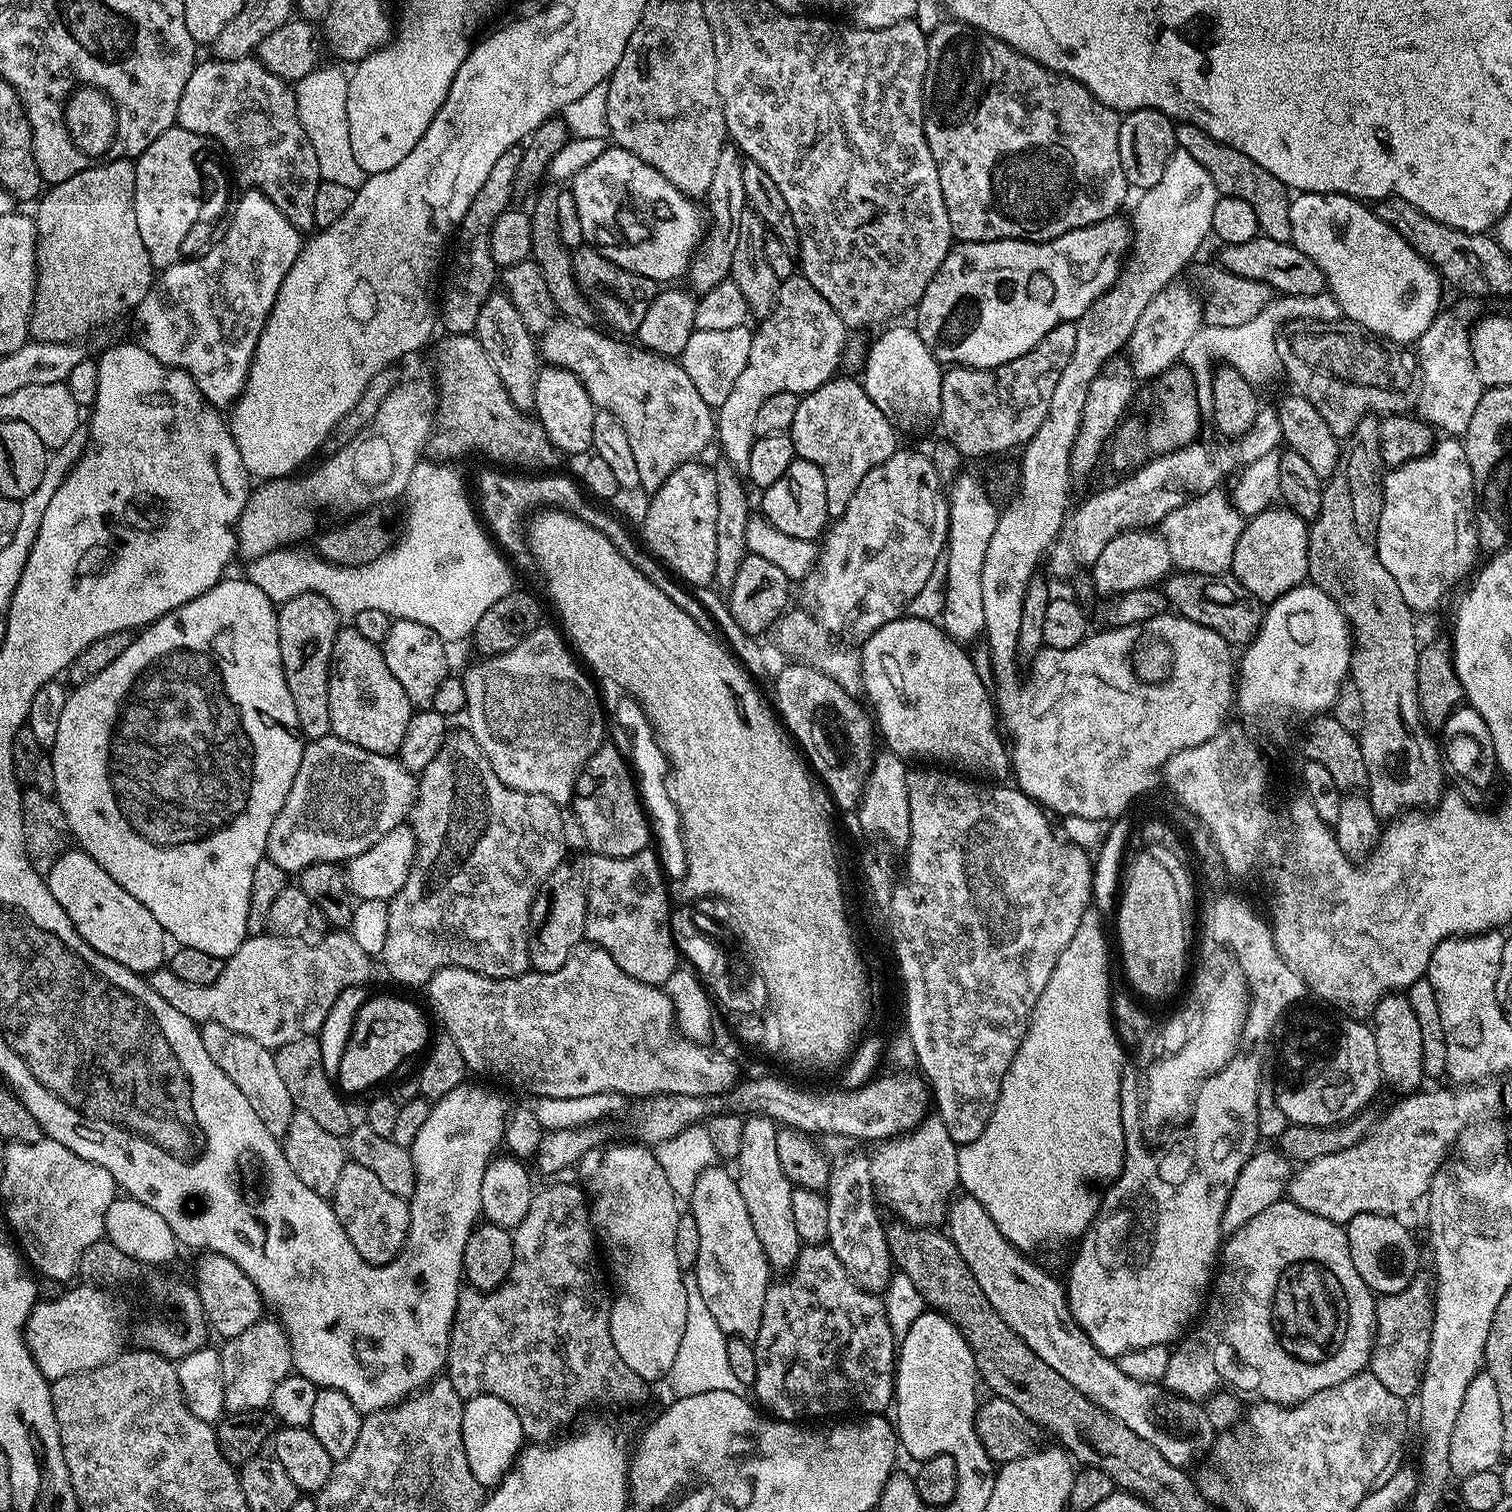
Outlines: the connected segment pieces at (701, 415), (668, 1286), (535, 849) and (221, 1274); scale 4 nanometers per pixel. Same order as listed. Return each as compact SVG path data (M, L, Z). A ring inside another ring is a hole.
M556 318L547 330L539 333L538 352L551 367L573 372L582 386L586 386L586 394L590 394L597 409L612 412L618 422L622 422L622 430L626 430L626 439L634 453L634 462L638 462L640 488L651 494L659 490L662 482L666 482L666 478L670 478L678 466L695 461L699 457L696 455L708 443L713 443L717 435L717 417L712 407L702 402L702 394L698 394L694 382L690 382L690 374L686 374L684 367L675 359L658 356L655 352L641 350L636 346L631 348L628 344L619 344L615 340L617 337L612 336L603 336L596 326Z
M605 1143L591 1148L580 1159L578 1171L590 1205L592 1230L602 1249L607 1271L611 1279L616 1279L614 1299L610 1310L610 1338L614 1338L614 1350L622 1357L622 1362L646 1382L662 1381L674 1366L678 1346L686 1325L686 1287L683 1286L685 1273L678 1266L678 1257L674 1254L674 1237L678 1231L681 1209L676 1209L678 1197L670 1190L666 1174L656 1161L656 1153L643 1143L611 1144Z
M467 730L449 731L438 750L438 754L434 754L430 766L426 766L418 776L416 800L412 803L410 813L410 827L416 839L416 856L412 860L410 874L406 878L402 890L398 890L398 894L394 894L392 899L388 901L390 926L386 930L386 946L382 953L382 961L384 960L384 968L388 971L389 978L397 980L400 984L408 984L413 980L414 983L424 986L439 968L465 968L483 976L492 976L495 980L522 976L529 971L528 937L530 929L528 916L532 913L532 903L536 897L536 892L543 886L545 878L566 860L564 847L566 816L565 813L560 812L563 812L561 805L556 804L550 798L546 798L542 794L530 794L522 790L514 790L501 782L498 774L494 774L490 762L486 762L478 742L472 737L471 732Z
M205 1251L204 1256L196 1264L196 1280L194 1287L198 1298L202 1302L202 1310L206 1314L211 1331L220 1335L220 1338L237 1336L242 1330L254 1326L265 1315L264 1299L258 1294L258 1286L242 1274L242 1270L230 1258L217 1252Z

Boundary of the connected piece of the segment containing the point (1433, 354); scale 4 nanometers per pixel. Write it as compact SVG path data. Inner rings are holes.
M1441 311L1426 330L1426 334L1422 334L1418 341L1418 371L1422 377L1420 401L1415 406L1419 419L1428 421L1433 429L1439 430L1449 437L1463 437L1464 431L1470 426L1470 418L1474 418L1474 409L1478 407L1478 402L1486 390L1484 383L1478 378L1478 370L1474 366L1469 321L1464 321L1456 312Z

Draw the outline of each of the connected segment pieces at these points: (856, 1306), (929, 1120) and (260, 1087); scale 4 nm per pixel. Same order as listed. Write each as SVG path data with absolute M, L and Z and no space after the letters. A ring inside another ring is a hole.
M827 1243L807 1245L801 1247L800 1251L796 1255L796 1260L792 1264L791 1268L787 1269L785 1280L769 1283L766 1290L766 1302L762 1302L762 1326L758 1326L758 1334L754 1338L752 1349L754 1350L754 1358L758 1362L758 1374L756 1375L756 1383L754 1385L754 1391L756 1391L755 1399L758 1401L759 1407L763 1409L765 1413L771 1414L777 1420L786 1420L789 1422L808 1422L811 1416L832 1416L828 1418L836 1418L839 1412L856 1412L852 1414L880 1414L885 1411L884 1407L891 1405L894 1400L894 1373L896 1370L896 1353L898 1351L898 1344L895 1337L890 1330L890 1322L886 1318L886 1310L884 1309L883 1299L877 1293L867 1292L865 1288L859 1288L855 1282L846 1274L846 1270L842 1266L842 1262L838 1262L838 1258L834 1254L834 1250L829 1248Z
M928 1114L919 1125L911 1131L881 1140L870 1152L870 1174L873 1189L881 1201L884 1200L896 1211L895 1215L905 1224L912 1224L915 1228L931 1228L945 1223L948 1206L960 1184L958 1174L958 1146L946 1134L946 1126L942 1118L935 1114Z
M217 1024L199 1025L202 1046L206 1046L206 1054L214 1058L214 1066L246 1094L246 1099L254 1110L266 1122L266 1130L274 1134L277 1138L282 1138L288 1129L288 1123L294 1111L294 1105L290 1098L286 1085L282 1082L282 1077L278 1074L276 1057L273 1049L262 1046L262 1042L254 1042L254 1038L246 1038L246 1034L238 1034L234 1030L226 1030L226 1026Z

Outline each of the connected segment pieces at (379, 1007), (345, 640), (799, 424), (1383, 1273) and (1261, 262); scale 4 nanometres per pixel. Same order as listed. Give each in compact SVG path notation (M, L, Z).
M369 995L357 1012L353 1032L346 1042L341 1065L334 1077L339 1091L344 1094L364 1092L384 1079L388 1080L404 1058L423 1053L429 1040L428 1020L414 1001L403 1000L400 996Z
M354 626L341 627L334 638L330 666L331 735L367 752L396 756L413 711L406 690L402 690L398 678L386 666L383 647L362 638Z
M837 375L812 392L800 396L798 411L794 413L794 422L790 429L797 457L806 462L814 462L814 466L822 470L822 478L826 478L826 510L832 518L846 514L846 506L850 506L854 490L862 486L862 478L866 478L866 474L870 474L874 466L886 462L886 458L890 458L898 450L898 432L893 423L867 396L867 390L859 379L851 380L842 375Z
M1358 1214L1346 1225L1354 1270L1362 1274L1362 1282L1366 1282L1374 1294L1398 1294L1398 1290L1406 1290L1406 1286L1410 1286L1412 1279L1421 1271L1420 1248L1411 1230L1402 1221L1382 1214Z
M1261 234L1250 242L1226 244L1219 250L1218 264L1225 272L1238 274L1242 278L1254 278L1254 282L1270 286L1273 293L1280 296L1318 295L1325 291L1324 275L1322 270L1318 270L1318 262L1314 262L1314 258L1306 258L1306 254L1290 242L1278 242Z

